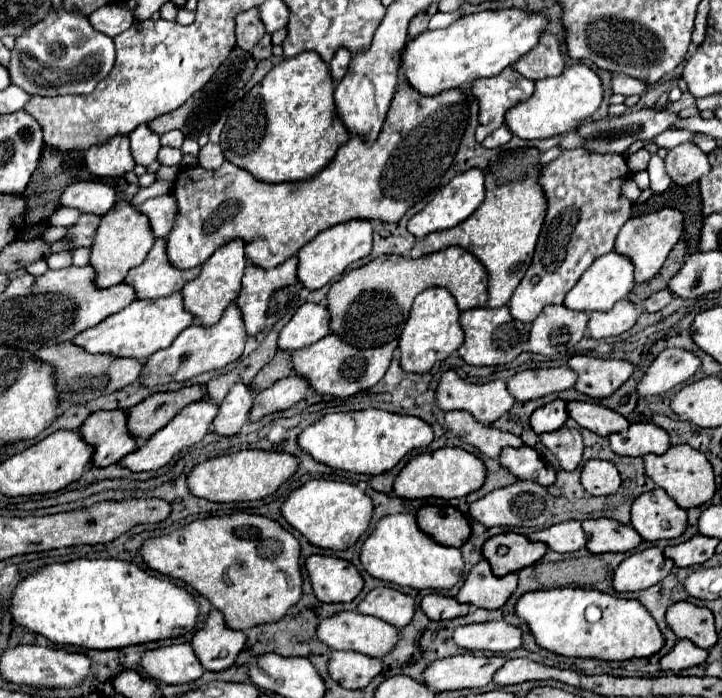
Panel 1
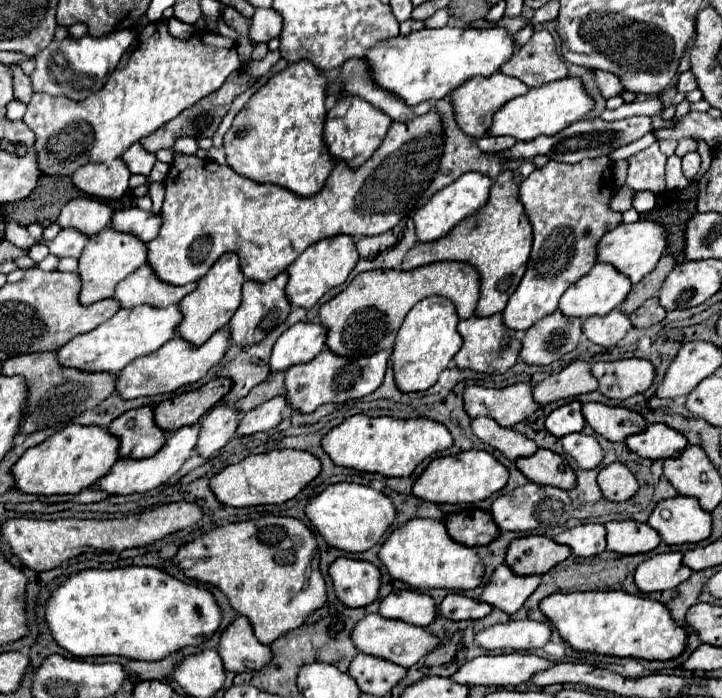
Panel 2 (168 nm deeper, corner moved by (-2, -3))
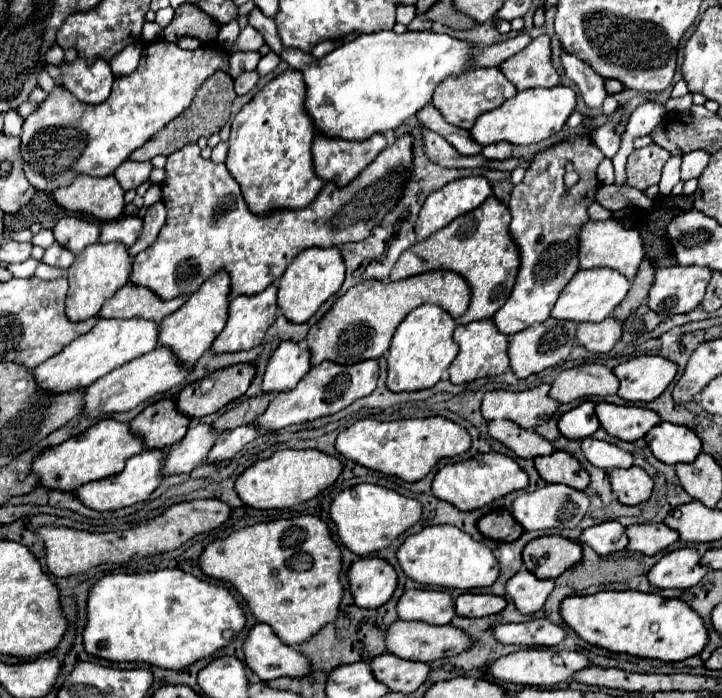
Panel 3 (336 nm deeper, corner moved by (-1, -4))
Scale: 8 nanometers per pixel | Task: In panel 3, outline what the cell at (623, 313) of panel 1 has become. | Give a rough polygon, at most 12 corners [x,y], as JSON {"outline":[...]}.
{"outline":[[614,316],[578,324],[578,344],[610,352],[622,336]]}

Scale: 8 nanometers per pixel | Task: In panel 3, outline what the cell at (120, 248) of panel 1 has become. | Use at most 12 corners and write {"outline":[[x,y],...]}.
{"outline":[[122,242],[90,244],[68,268],[66,316],[88,320],[124,286]]}

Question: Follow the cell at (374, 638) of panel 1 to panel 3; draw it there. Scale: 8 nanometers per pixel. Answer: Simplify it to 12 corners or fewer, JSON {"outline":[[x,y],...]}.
{"outline":[[396,620],[386,652],[430,664],[470,640],[452,626]]}

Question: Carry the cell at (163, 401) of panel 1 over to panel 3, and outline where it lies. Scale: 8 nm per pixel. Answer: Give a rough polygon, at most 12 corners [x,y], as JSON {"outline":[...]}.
{"outline":[[250,364],[212,372],[212,390],[188,384],[176,410],[204,418],[240,398],[254,378]]}

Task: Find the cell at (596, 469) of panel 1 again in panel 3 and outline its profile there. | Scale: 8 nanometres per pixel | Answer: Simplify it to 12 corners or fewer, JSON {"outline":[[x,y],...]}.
{"outline":[[638,466],[608,474],[618,502],[650,498],[652,478]]}

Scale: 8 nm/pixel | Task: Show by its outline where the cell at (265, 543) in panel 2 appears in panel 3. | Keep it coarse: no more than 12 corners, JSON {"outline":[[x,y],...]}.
{"outline":[[318,516],[246,526],[198,566],[296,646],[336,620],[340,550]]}

